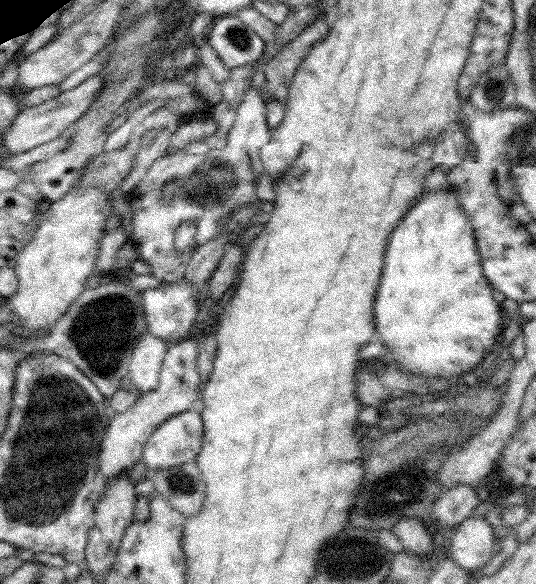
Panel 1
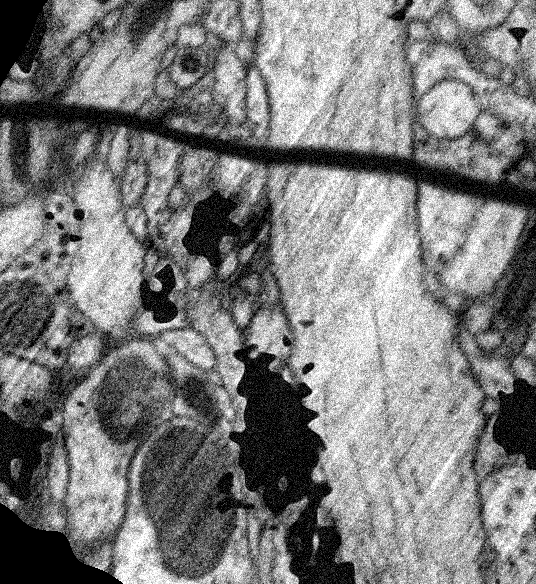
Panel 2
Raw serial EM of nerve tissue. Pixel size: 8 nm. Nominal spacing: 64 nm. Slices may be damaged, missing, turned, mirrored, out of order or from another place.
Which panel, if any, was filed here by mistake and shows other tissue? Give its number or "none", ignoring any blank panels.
none

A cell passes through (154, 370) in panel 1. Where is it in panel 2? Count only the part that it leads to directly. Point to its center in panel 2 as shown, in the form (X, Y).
(187, 341)

